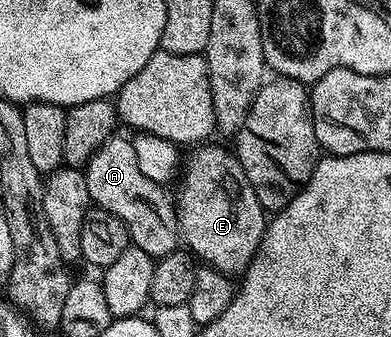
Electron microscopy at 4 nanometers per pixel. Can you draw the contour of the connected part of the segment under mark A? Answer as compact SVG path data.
M122 135L111 137L87 160L85 172L91 205L109 211L109 215L117 215L117 219L125 223L134 248L156 259L180 248L181 234L176 206L172 198L171 201L167 198L168 190L164 186L141 175L141 167L137 167L137 151L130 140L126 141Z

